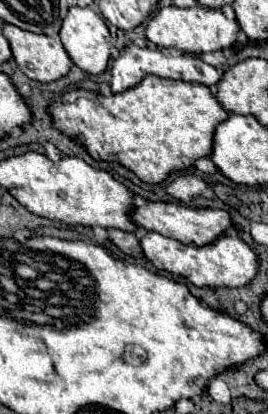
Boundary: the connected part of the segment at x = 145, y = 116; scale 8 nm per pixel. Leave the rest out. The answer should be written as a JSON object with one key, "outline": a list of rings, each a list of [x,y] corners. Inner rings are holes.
{"outline":[[[145,76],[137,86],[121,92],[121,94],[97,94],[89,90],[69,90],[61,94],[53,102],[53,126],[71,140],[83,140],[87,154],[93,160],[101,162],[119,162],[129,168],[137,178],[147,184],[163,182],[171,172],[193,166],[193,162],[201,156],[211,154],[213,132],[219,122],[229,116],[227,110],[217,102],[211,90],[203,84],[191,84],[183,80],[167,80],[159,76]]]}

